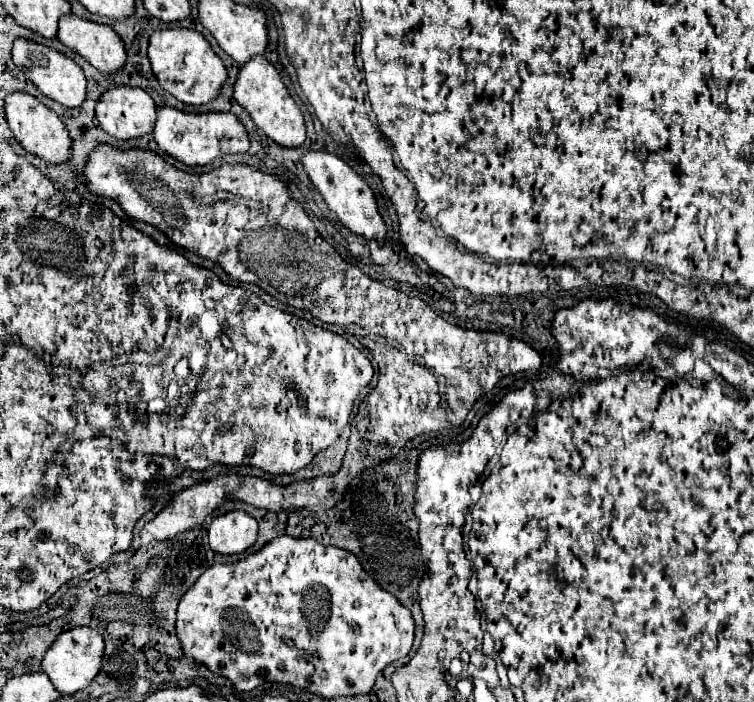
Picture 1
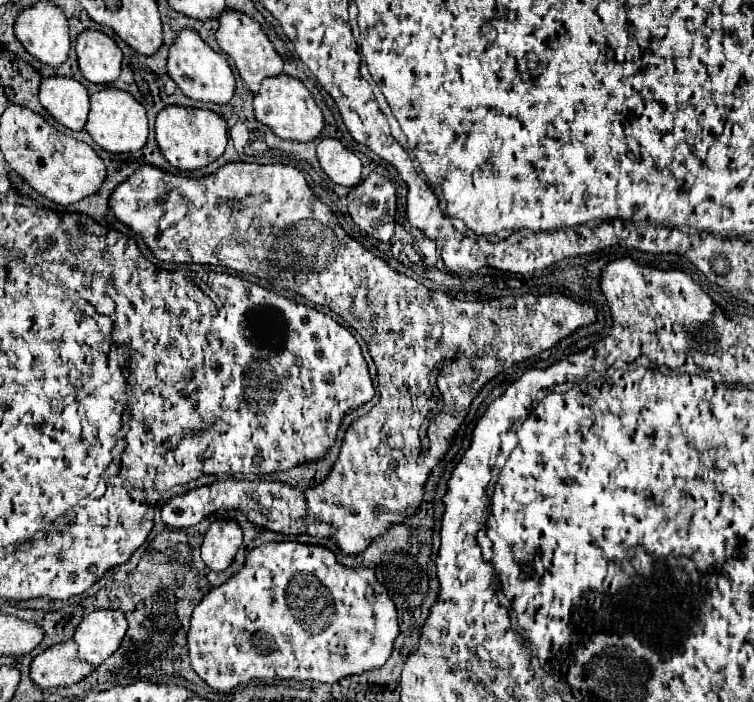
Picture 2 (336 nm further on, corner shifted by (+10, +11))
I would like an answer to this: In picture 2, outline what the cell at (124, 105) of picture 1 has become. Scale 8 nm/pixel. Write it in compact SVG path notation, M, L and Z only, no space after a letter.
M106 88L90 96L90 114L86 122L86 132L92 136L92 140L102 146L108 152L136 152L146 144L148 138L148 118L144 106L132 98L124 90Z

